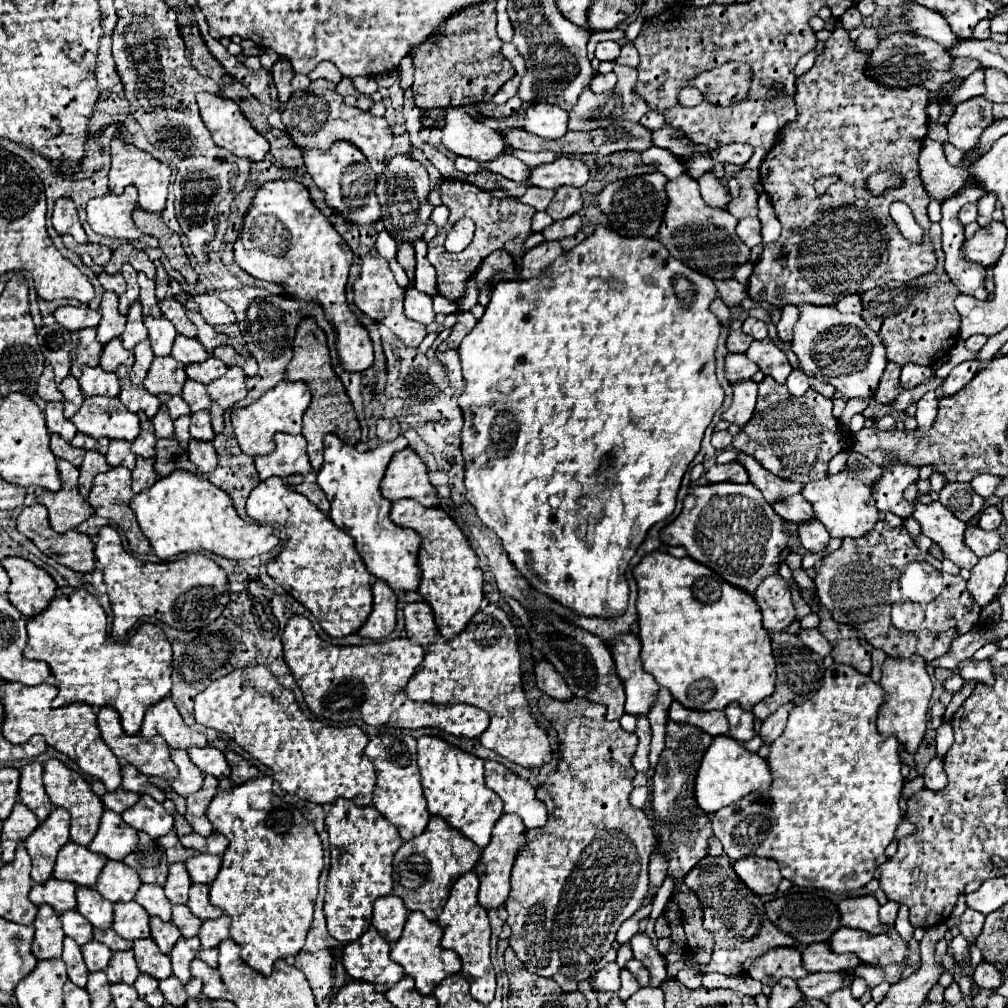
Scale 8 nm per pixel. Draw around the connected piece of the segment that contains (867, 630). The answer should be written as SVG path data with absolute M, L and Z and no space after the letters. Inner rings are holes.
M878 521L876 529L872 529L872 533L866 533L864 537L858 537L858 539L844 539L836 551L826 555L816 565L818 575L816 575L814 583L816 583L818 599L832 613L832 617L838 623L856 627L858 631L864 633L864 637L868 639L868 643L872 647L882 649L886 655L910 657L916 653L916 655L924 657L926 661L932 661L948 651L954 637L970 631L978 623L980 607L964 605L964 617L958 621L956 627L952 627L944 633L936 633L930 629L920 629L916 633L904 633L898 627L890 627L890 605L900 601L900 587L898 587L900 571L904 571L914 561L930 563L938 570L941 570L942 567L942 563L938 559L934 559L930 553L918 549L903 525L891 527L886 521Z

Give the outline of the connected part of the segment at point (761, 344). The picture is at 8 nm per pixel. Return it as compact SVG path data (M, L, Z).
M768 337L764 341L754 341L746 355L760 367L764 375L770 375L778 383L786 383L788 375L794 371L786 359L786 353L780 351Z

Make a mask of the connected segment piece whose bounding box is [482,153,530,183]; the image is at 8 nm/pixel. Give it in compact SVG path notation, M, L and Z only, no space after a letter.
M502 153L500 157L496 157L488 163L482 163L482 169L498 173L498 175L512 179L512 181L518 181L518 183L526 183L528 173L530 173L530 169L520 159L508 155L508 153Z

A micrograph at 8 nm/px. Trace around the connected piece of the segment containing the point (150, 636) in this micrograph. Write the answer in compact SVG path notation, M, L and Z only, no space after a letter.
M76 589L68 595L54 597L44 613L28 621L28 643L24 649L24 657L38 659L50 665L58 687L58 697L52 701L52 707L64 707L74 701L88 703L96 709L112 707L120 713L122 727L128 735L136 735L140 731L146 709L162 701L172 685L172 645L166 639L164 631L154 623L142 623L127 643L110 641L106 635L106 613L96 597L90 595L86 589Z

